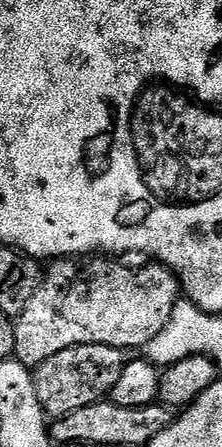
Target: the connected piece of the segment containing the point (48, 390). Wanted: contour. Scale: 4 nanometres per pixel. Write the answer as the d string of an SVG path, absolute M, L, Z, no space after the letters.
M80 344L59 350L59 354L51 354L51 358L38 364L33 372L35 394L39 394L39 402L50 417L60 418L106 399L119 374L123 374L126 359L122 349L102 344Z

